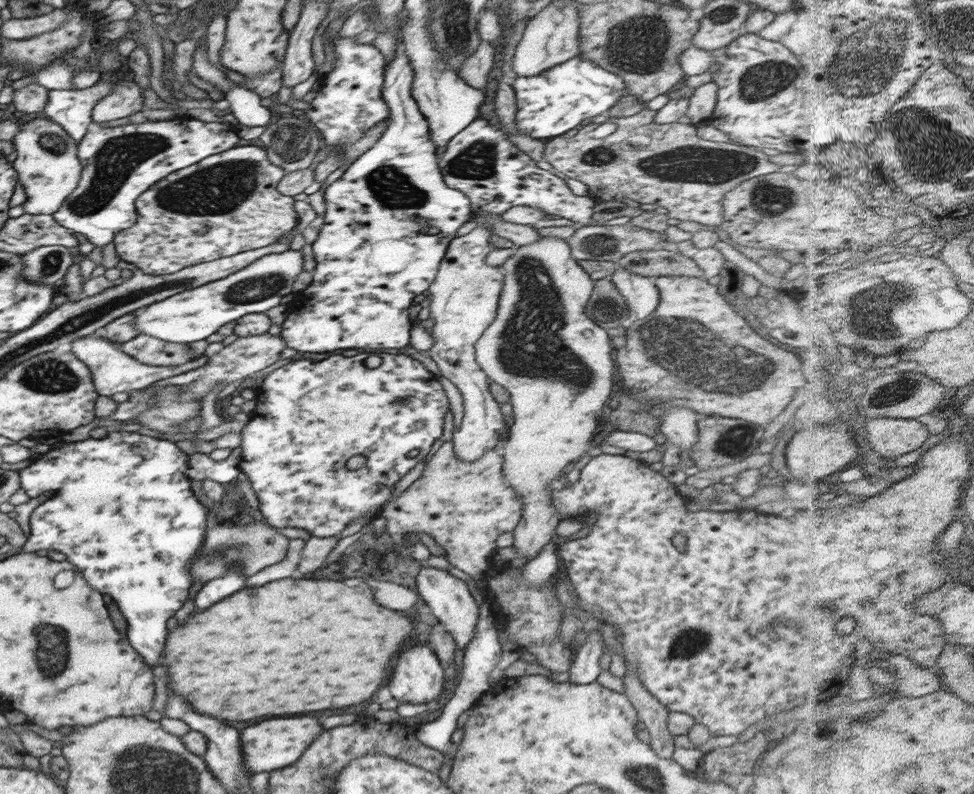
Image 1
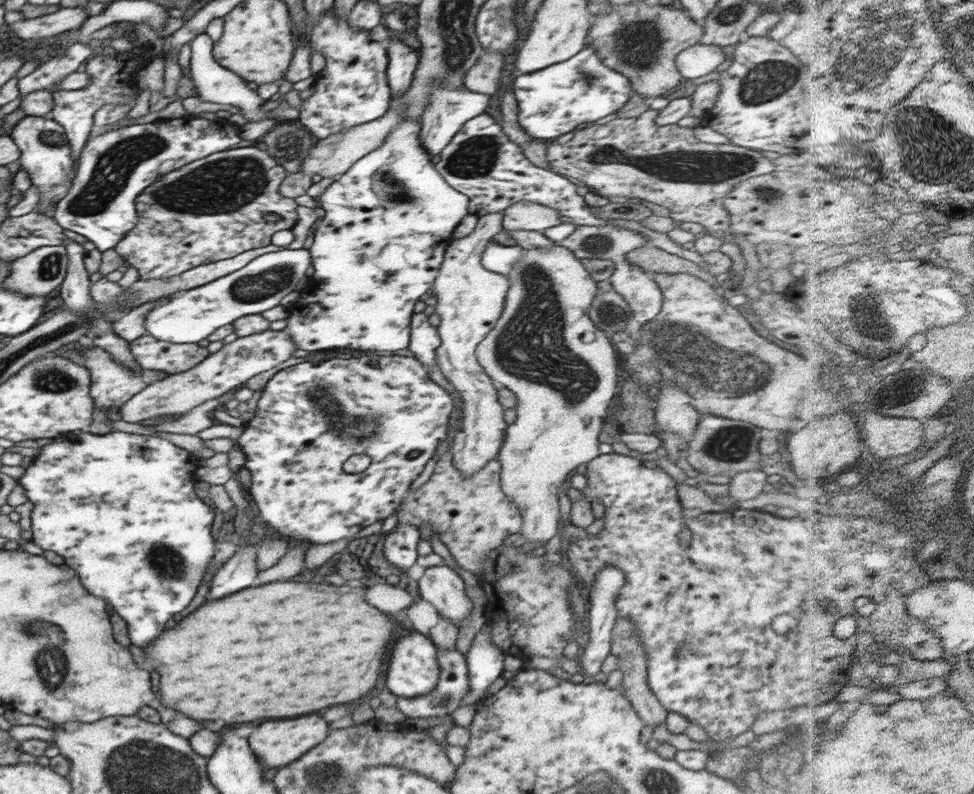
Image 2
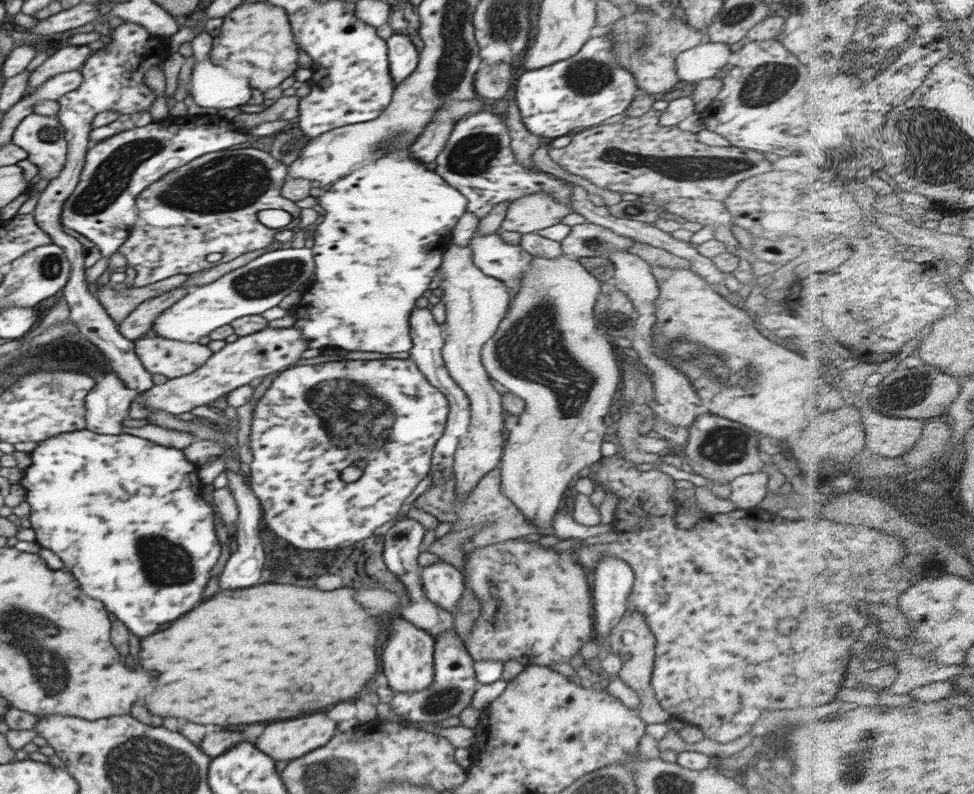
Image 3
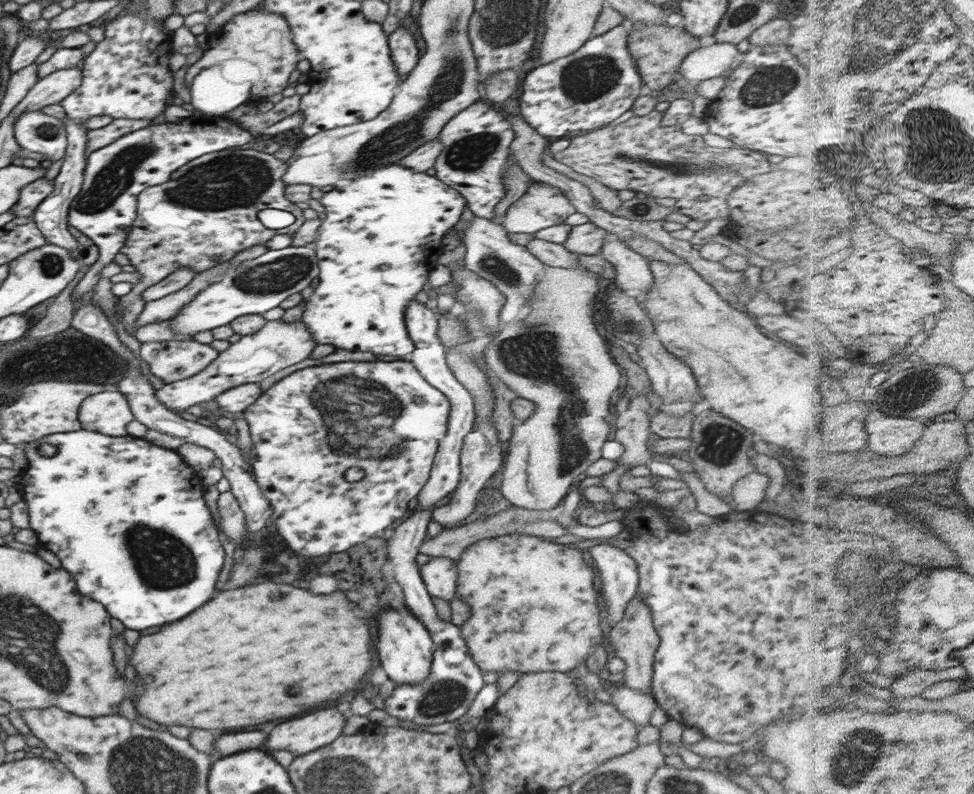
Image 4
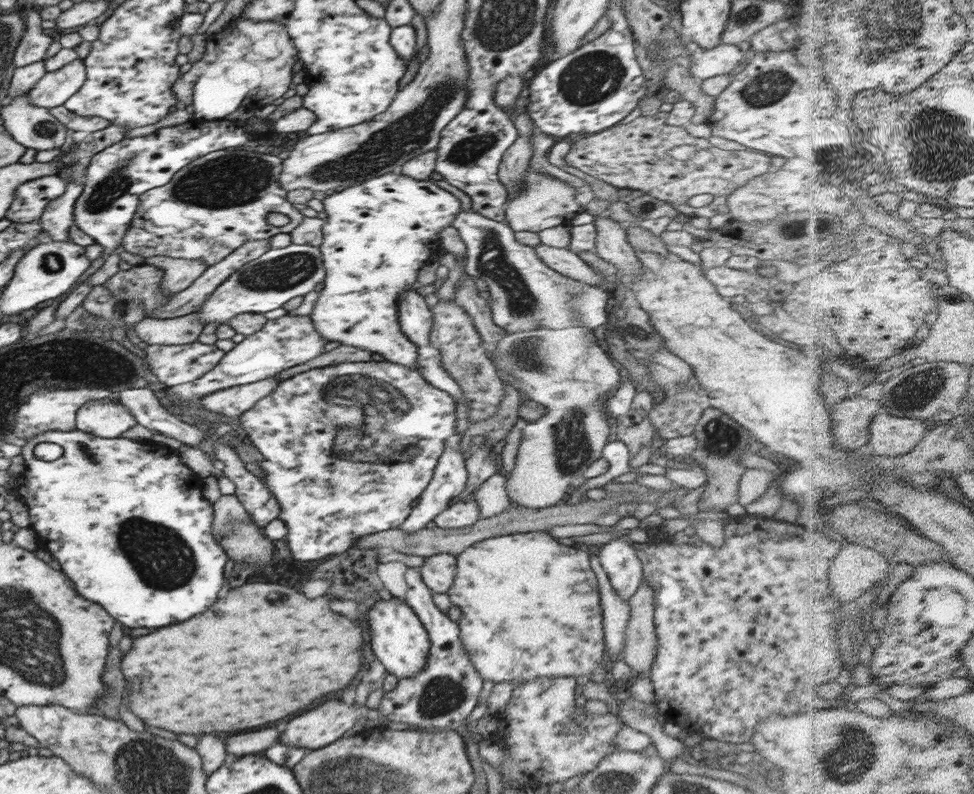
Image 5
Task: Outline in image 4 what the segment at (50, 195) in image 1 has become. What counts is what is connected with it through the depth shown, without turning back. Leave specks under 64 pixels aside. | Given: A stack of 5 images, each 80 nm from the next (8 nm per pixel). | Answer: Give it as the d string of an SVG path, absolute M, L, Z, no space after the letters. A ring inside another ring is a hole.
M26 111L14 121L16 142L22 149L44 155L42 164L60 160L67 149L67 130L63 119L51 117L40 111Z

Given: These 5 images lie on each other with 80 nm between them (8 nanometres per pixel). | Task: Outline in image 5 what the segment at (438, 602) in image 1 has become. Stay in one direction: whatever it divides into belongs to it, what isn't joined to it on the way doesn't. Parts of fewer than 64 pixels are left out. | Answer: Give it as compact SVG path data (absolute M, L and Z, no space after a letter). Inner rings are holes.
M450 553L425 557L420 568L420 576L434 593L447 593L457 573L457 557Z

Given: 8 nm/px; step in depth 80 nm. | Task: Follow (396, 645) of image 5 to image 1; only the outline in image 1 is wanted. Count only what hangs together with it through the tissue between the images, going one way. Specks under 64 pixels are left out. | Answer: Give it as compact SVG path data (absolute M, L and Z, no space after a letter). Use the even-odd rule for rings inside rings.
M420 640L420 644L408 646L402 650L402 654L398 656L396 666L392 670L388 688L390 688L392 696L400 703L426 704L442 693L446 677L443 667L432 647Z

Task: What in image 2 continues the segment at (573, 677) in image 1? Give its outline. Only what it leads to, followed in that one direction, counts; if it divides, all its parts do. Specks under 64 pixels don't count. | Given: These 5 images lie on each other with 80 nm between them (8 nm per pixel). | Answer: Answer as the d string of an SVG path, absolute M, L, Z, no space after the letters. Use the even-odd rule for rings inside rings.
M606 565L604 569L600 569L597 572L596 578L593 580L592 589L587 594L588 622L590 622L588 629L589 642L584 649L584 655L578 657L582 670L584 670L580 674L585 676L586 682L593 681L594 676L601 671L600 667L602 666L602 662L611 653L611 630L619 618L617 596L623 584L625 584L623 570L615 566Z

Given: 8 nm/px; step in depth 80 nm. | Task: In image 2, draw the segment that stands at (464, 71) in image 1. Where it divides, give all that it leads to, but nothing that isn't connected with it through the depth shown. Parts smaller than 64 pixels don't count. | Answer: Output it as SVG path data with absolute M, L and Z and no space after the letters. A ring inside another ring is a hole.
M485 52L480 55L478 62L464 77L465 88L480 94L493 95L500 90L500 78L504 68L504 57L500 53Z

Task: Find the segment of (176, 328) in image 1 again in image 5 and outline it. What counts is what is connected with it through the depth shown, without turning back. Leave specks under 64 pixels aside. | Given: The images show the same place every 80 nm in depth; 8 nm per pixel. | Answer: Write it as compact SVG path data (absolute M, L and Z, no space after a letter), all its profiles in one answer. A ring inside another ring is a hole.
M291 244L286 248L271 248L260 258L248 262L230 275L197 310L197 318L205 325L210 322L227 323L230 318L242 313L264 314L283 308L293 298L320 289L324 281L324 264L318 247L308 244Z

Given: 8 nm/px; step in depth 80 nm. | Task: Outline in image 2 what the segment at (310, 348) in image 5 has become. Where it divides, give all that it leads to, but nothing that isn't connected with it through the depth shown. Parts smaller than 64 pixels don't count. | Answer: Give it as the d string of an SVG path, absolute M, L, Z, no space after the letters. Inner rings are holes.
M271 329L261 333L238 337L233 342L223 344L220 350L209 353L204 361L184 373L164 377L159 381L149 384L137 392L124 406L119 409L124 422L140 422L148 418L166 414L183 415L189 410L220 398L229 390L240 388L246 380L276 368L284 361L290 360L298 346L291 340L290 334L285 329L274 331Z

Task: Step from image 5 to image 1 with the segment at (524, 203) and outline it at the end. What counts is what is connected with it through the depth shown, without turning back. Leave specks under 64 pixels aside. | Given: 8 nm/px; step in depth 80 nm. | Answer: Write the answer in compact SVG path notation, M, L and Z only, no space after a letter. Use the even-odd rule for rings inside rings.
M513 206L499 215L502 220L512 224L526 224L536 230L554 226L576 226L575 222L557 218L531 206Z

